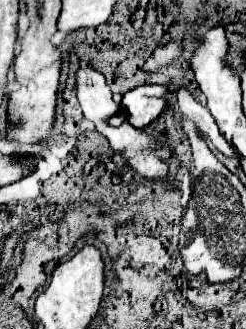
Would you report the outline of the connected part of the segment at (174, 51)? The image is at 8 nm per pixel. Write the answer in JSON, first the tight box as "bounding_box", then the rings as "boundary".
{"bounding_box":[144,40,184,74],"boundary":[[[170,40],[168,44],[158,44],[156,50],[152,52],[152,56],[146,60],[144,72],[152,74],[152,72],[156,72],[162,66],[172,64],[174,60],[178,60],[182,56],[182,52],[184,52],[184,46],[178,40]]]}

